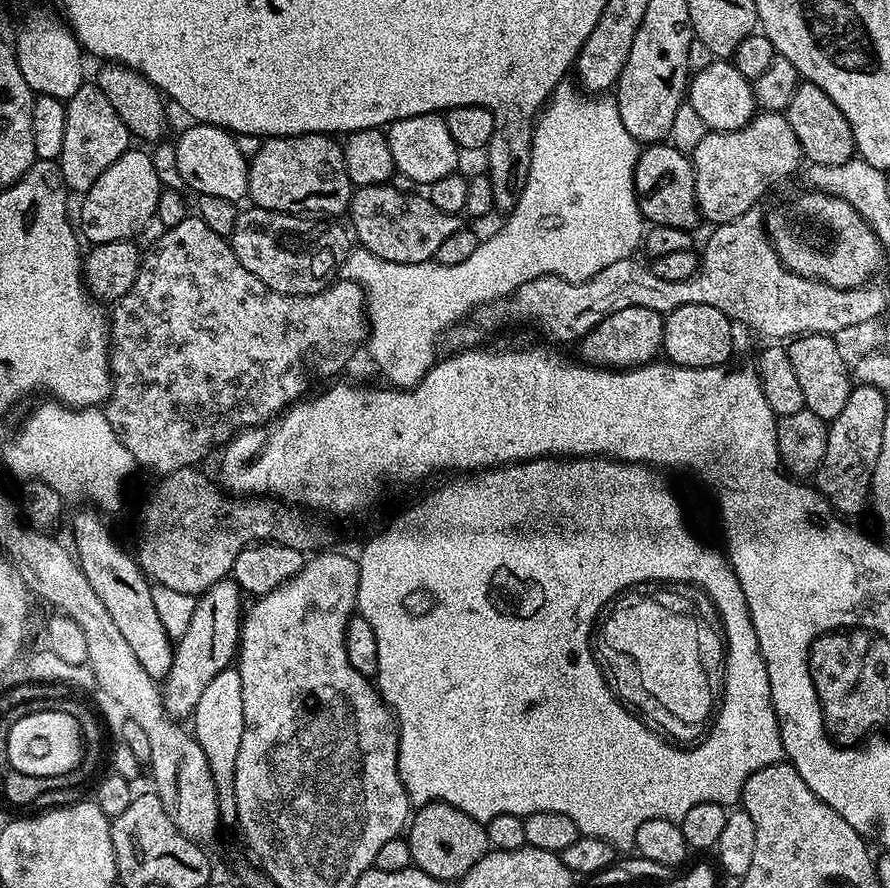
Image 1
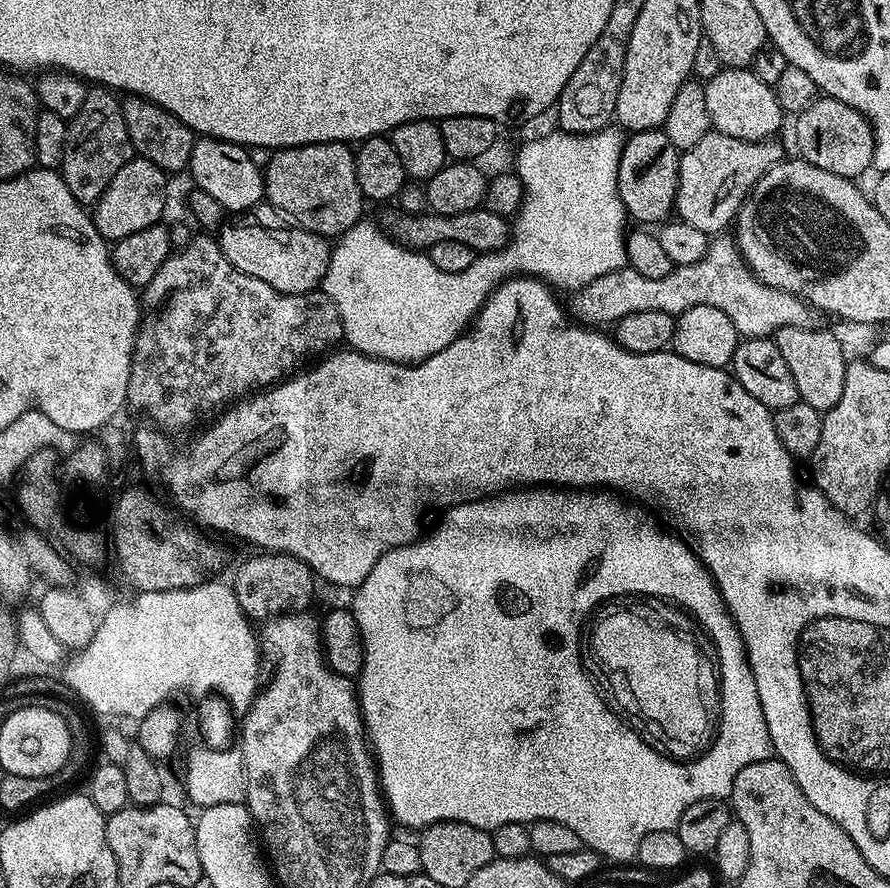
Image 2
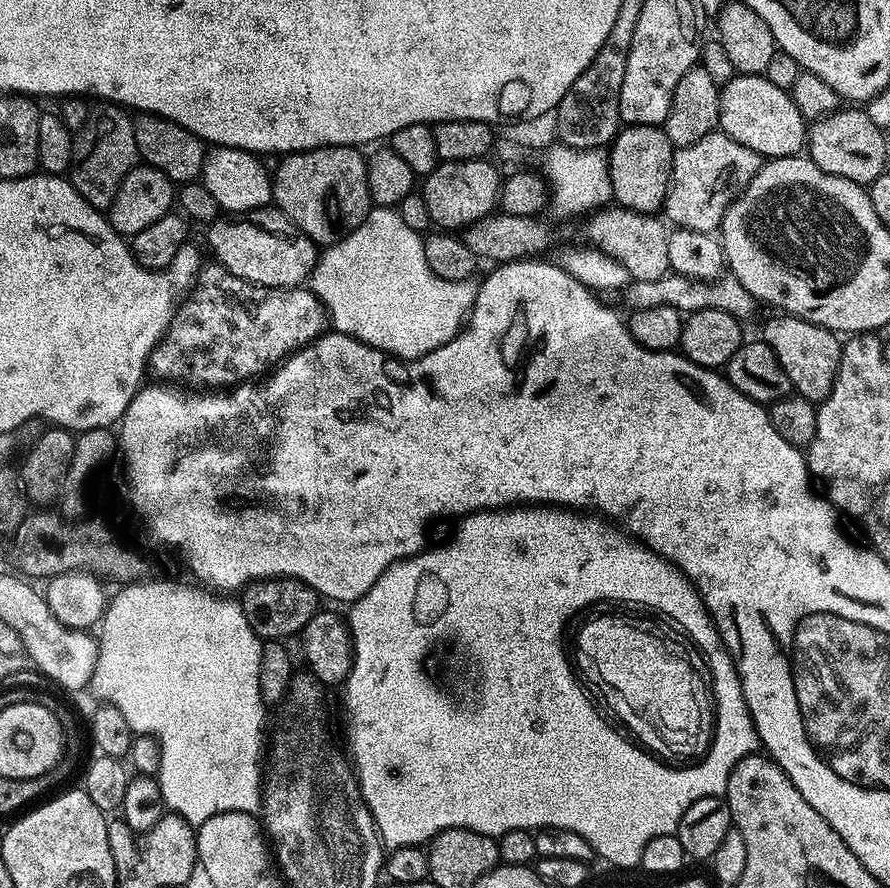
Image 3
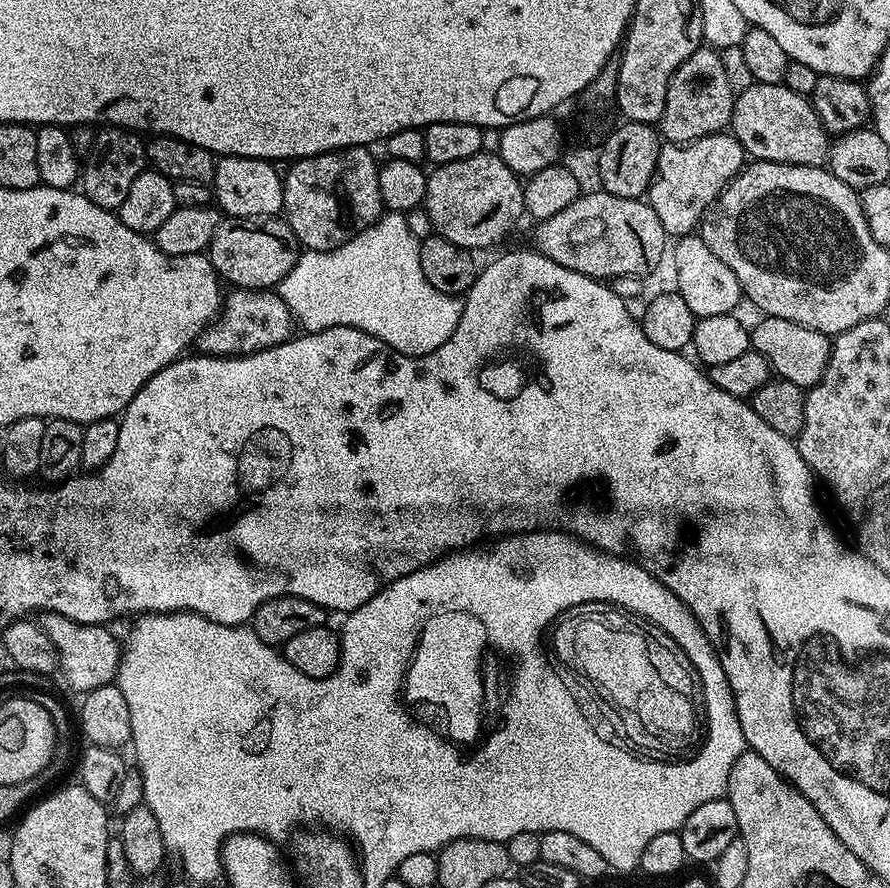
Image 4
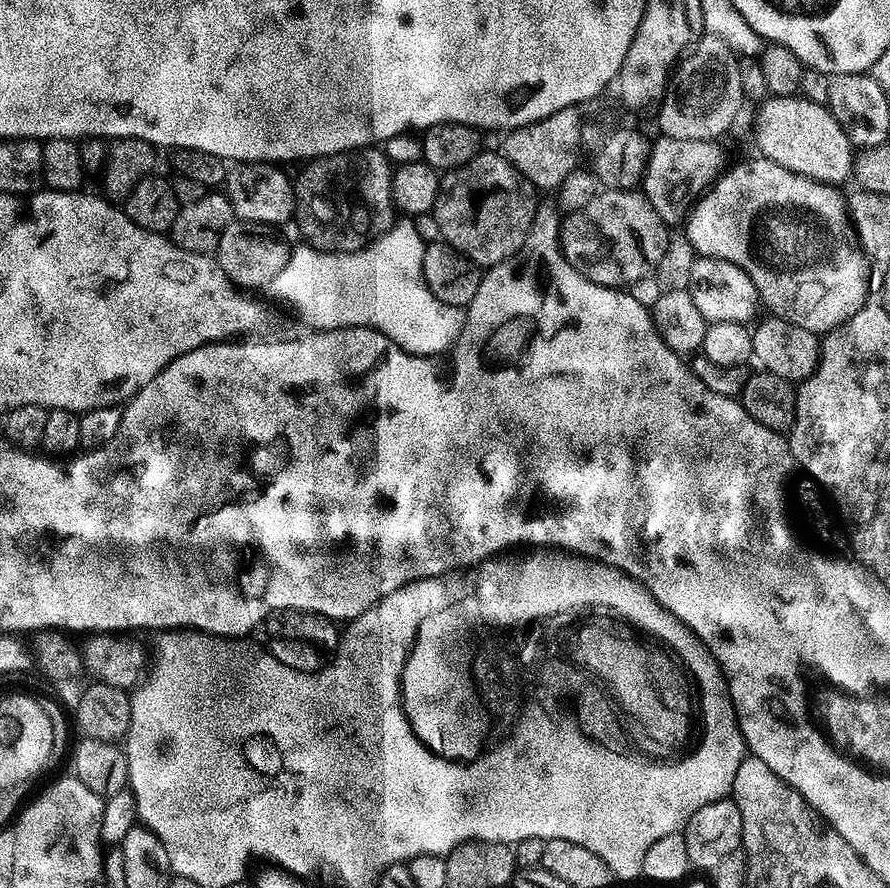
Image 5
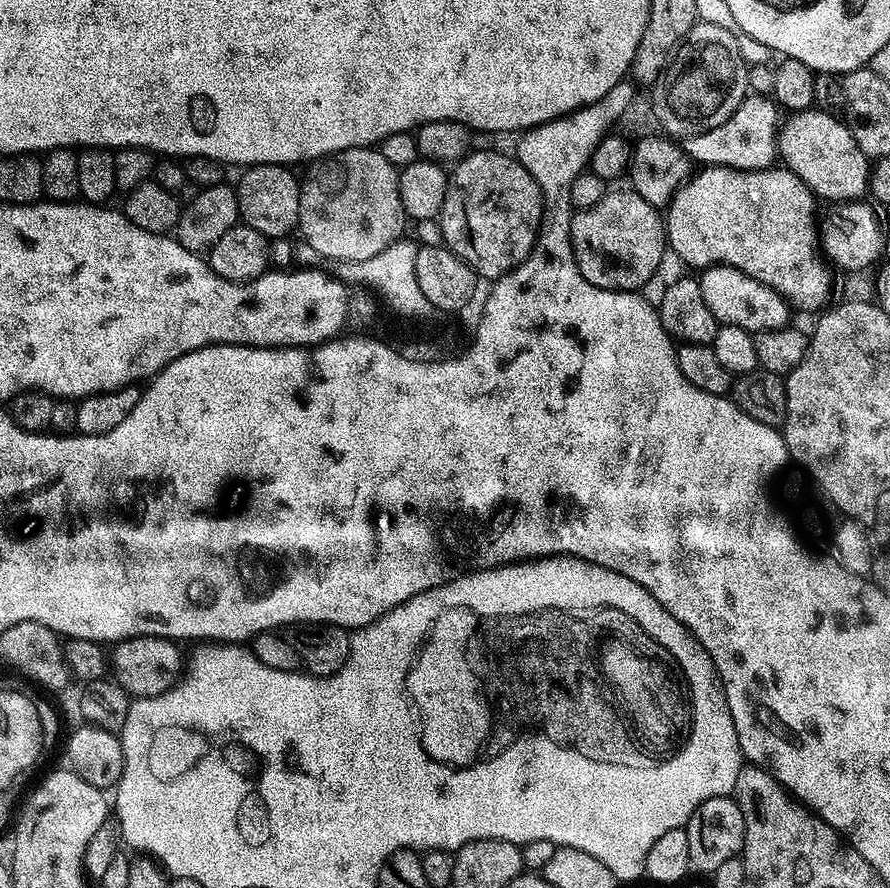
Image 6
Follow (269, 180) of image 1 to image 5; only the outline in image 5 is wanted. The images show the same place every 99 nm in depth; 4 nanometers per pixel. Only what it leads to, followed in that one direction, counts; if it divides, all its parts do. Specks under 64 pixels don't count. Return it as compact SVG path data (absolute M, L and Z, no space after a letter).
M376 146L370 148L357 148L351 152L339 152L333 156L319 156L316 160L307 161L307 163L300 169L300 176L294 181L296 190L296 210L294 213L294 220L295 223L300 223L300 232L305 236L301 237L303 237L311 247L318 249L319 252L357 252L357 250L372 243L372 241L376 240L382 234L389 232L398 216L396 205L392 203L393 171L393 165L389 164L383 151Z

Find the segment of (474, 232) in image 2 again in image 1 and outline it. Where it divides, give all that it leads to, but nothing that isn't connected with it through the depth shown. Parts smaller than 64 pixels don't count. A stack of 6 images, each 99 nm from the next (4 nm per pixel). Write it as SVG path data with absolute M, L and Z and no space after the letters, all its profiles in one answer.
M390 183L356 188L348 203L346 216L352 219L350 228L355 239L356 236L360 239L359 247L386 262L399 264L421 264L432 260L438 246L442 246L450 234L462 227L459 215L438 210L438 206L434 206L427 195L403 193L394 189Z

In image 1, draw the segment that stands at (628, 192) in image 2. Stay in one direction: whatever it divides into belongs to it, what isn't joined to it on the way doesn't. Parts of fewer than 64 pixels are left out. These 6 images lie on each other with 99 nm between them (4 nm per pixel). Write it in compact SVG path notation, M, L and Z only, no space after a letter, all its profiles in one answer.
M650 144L641 151L634 166L634 186L640 213L649 225L692 230L696 223L701 223L700 208L696 205L692 161L689 153L680 152L673 144Z

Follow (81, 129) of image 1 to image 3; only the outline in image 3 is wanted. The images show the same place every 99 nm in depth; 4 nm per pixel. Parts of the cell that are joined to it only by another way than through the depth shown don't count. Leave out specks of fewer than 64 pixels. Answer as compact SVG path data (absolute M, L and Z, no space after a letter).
M100 106L88 118L88 125L72 145L70 179L74 190L86 198L91 208L107 210L114 202L126 174L137 167L140 151L134 138L134 120L119 106Z

